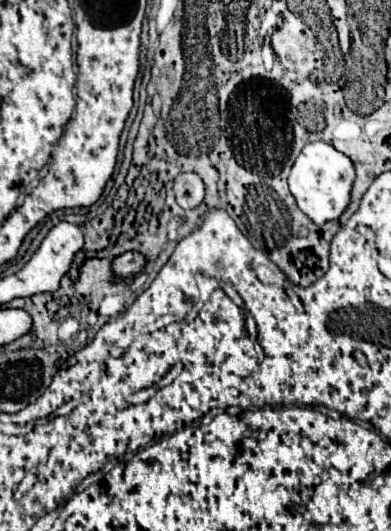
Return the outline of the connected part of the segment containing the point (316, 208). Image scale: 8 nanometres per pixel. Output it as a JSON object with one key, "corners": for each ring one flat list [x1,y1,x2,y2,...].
{"corners":[[314,141,302,149,296,163,292,165,288,185,290,185,290,191,292,191,298,207,316,225,322,225,326,221,338,219,346,211,346,207,350,203,350,191,352,191,354,177,356,177,356,171,354,171,354,163,350,161,350,157,346,157,344,153,334,149,330,143]]}

